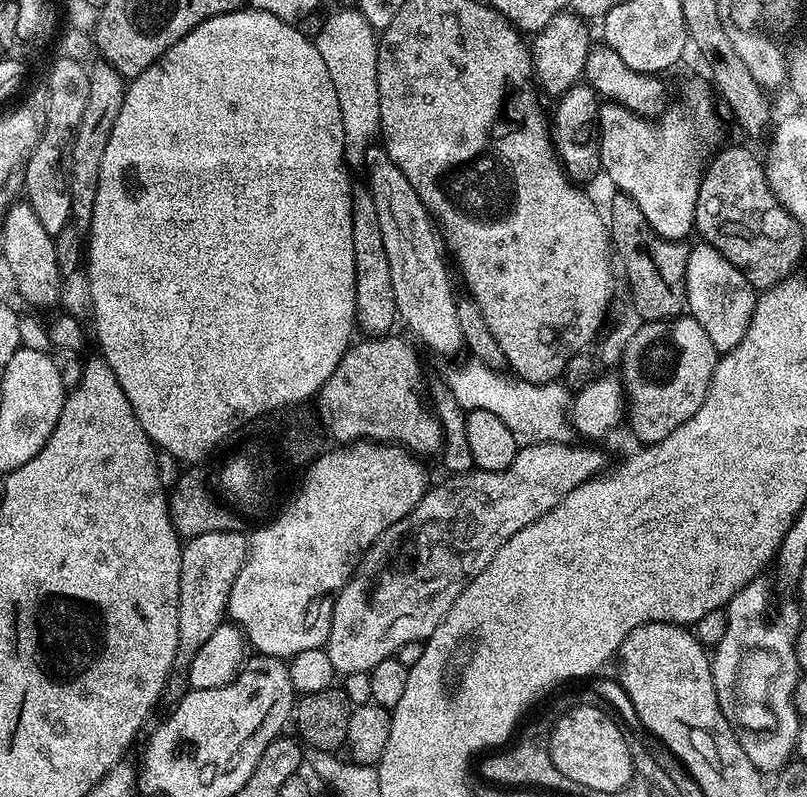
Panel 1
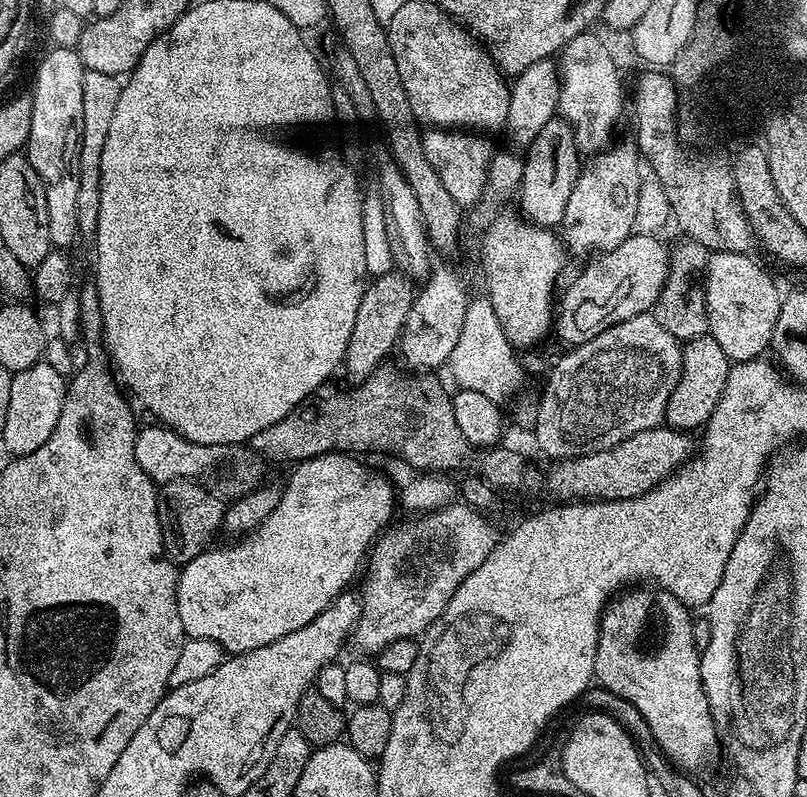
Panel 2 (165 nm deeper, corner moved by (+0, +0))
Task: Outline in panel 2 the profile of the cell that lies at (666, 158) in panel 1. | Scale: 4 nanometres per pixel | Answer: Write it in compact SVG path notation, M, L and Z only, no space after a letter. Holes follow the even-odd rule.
M576 36L558 56L560 70L559 115L572 127L574 142L581 153L595 154L613 143L612 131L624 112L624 90L616 73L616 60L600 40Z

